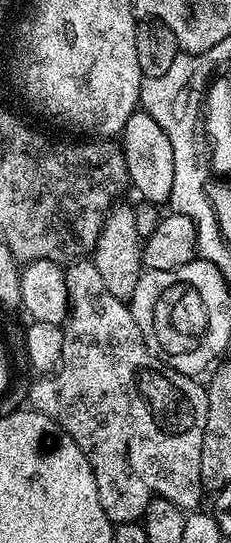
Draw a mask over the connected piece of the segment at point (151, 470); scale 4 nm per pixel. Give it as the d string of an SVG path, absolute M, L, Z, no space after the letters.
M92 258L76 260L68 264L65 272L65 284L69 289L69 317L63 324L65 336L63 337L63 353L61 364L48 377L41 377L38 383L30 382L29 396L27 403L30 408L43 413L48 419L53 419L61 426L61 430L67 432L74 441L83 449L88 457L92 472L95 473L96 489L99 491L100 505L107 517L115 525L118 523L132 523L140 520L145 513L150 501L154 498L161 498L171 501L177 507L185 511L196 510L202 503L203 489L205 490L202 475L202 445L205 430L207 429L207 409L209 408L209 392L204 386L197 384L198 380L192 375L184 375L168 367L162 359L153 354L153 350L145 343L143 333L139 325L135 325L135 317L129 309L126 300L115 297L111 289L107 289L103 276L99 269L95 269Z

